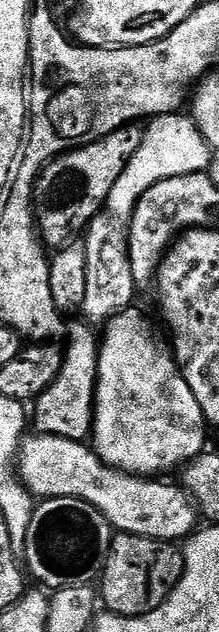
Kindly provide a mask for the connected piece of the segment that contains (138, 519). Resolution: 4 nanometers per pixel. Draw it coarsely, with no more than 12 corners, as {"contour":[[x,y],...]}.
{"contour":[[27,436],[35,498],[84,499],[111,530],[182,543],[200,525],[181,484],[104,464],[89,444]]}

